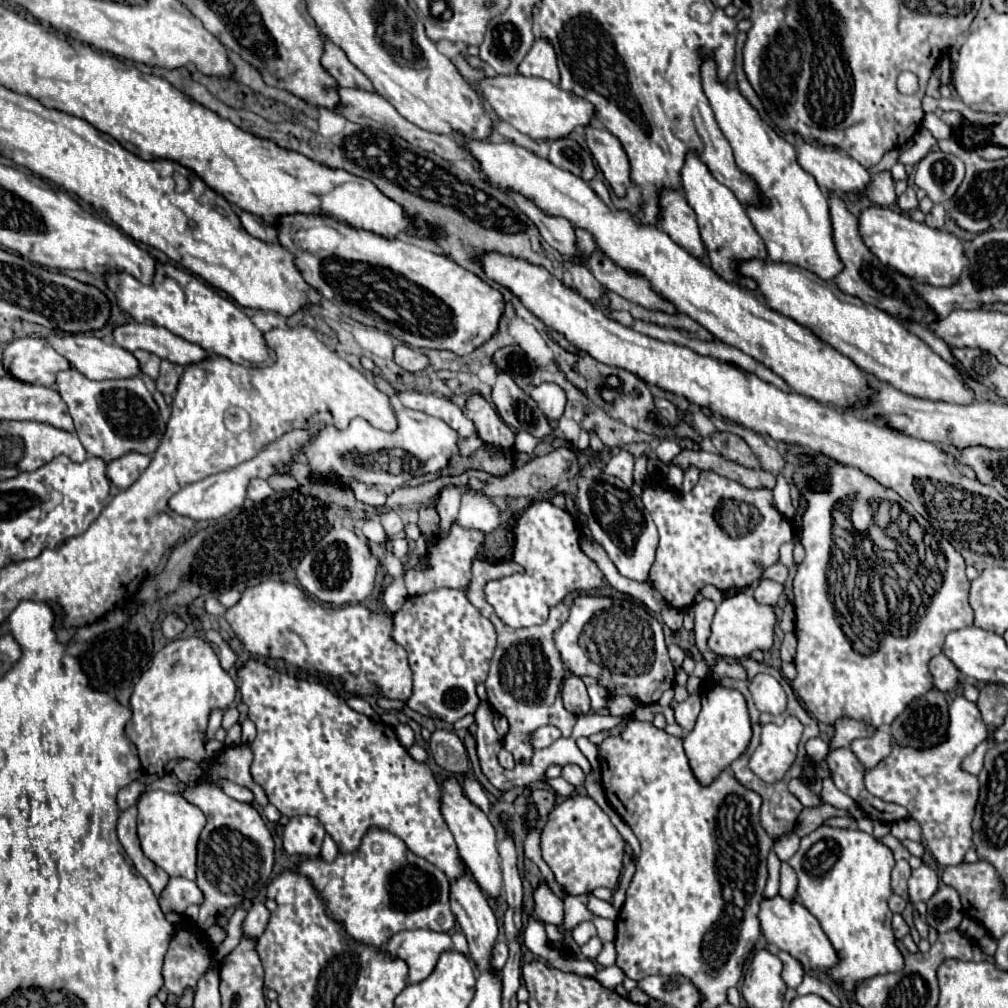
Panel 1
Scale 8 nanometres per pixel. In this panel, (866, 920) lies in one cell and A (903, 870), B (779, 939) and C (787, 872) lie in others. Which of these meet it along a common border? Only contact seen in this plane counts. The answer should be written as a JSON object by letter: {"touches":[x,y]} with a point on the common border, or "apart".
{"A":{"touches":[890,878]},"B":{"touches":[823,932]},"C":{"touches":[796,878]}}

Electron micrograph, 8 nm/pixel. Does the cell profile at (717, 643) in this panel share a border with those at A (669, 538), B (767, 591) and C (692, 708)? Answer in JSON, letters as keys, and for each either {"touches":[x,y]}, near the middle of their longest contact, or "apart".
{"A":{"touches":[736,590]},"B":{"touches":[760,602]},"C":"apart"}

